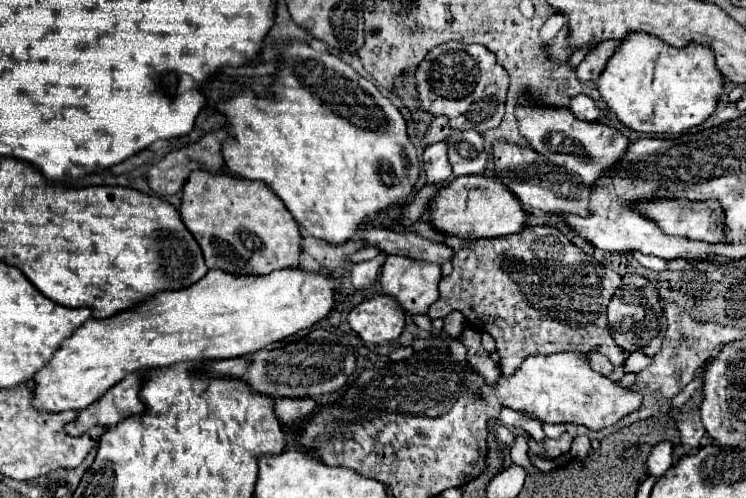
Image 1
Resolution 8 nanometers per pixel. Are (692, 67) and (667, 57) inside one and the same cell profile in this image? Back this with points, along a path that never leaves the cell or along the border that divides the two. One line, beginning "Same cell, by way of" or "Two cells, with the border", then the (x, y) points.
Same cell, by way of (678, 64)

